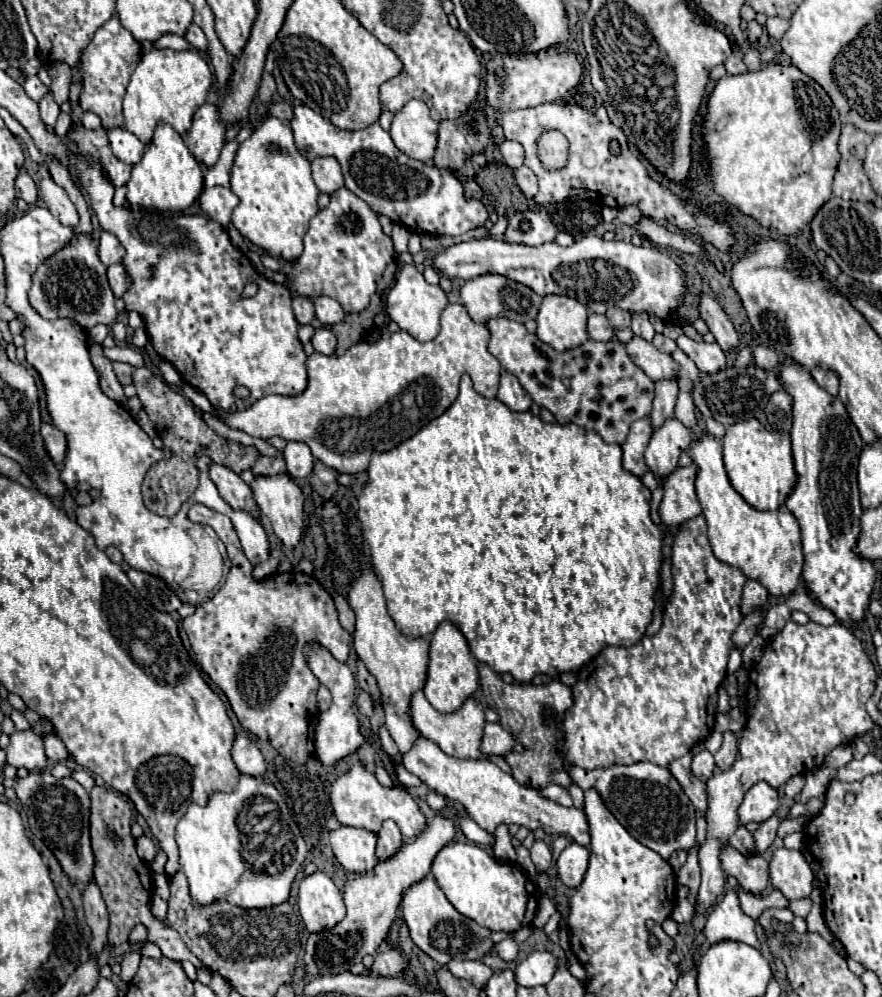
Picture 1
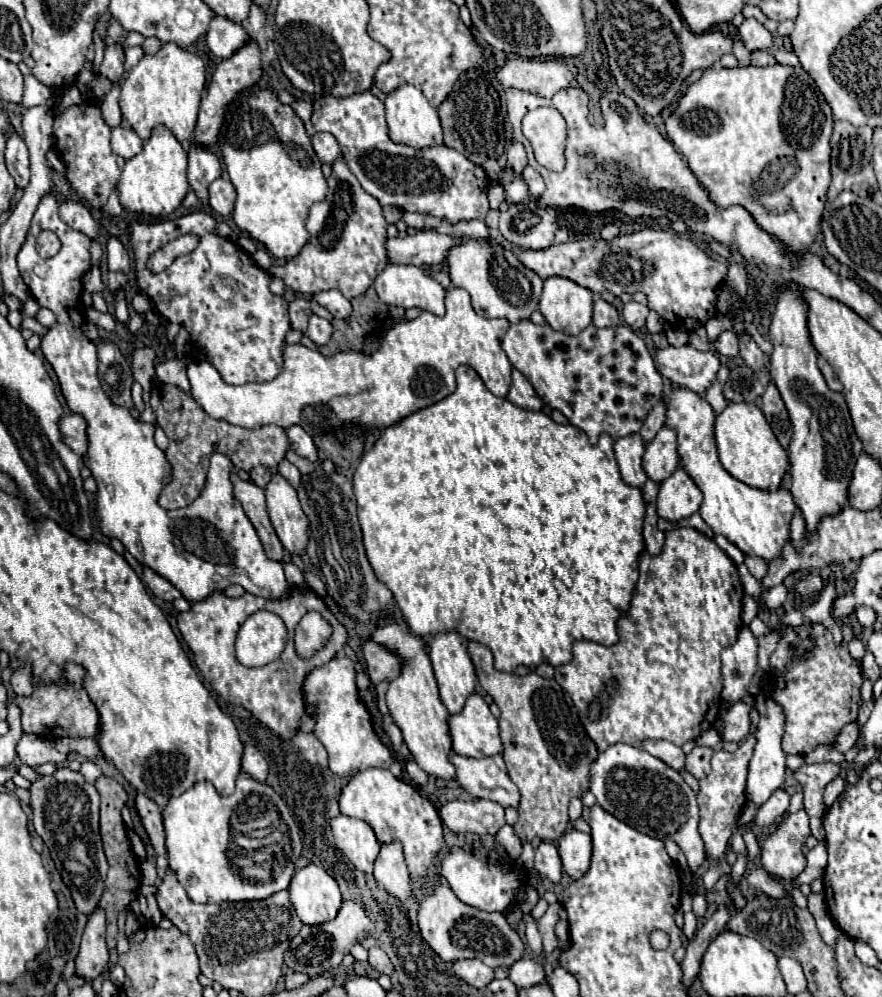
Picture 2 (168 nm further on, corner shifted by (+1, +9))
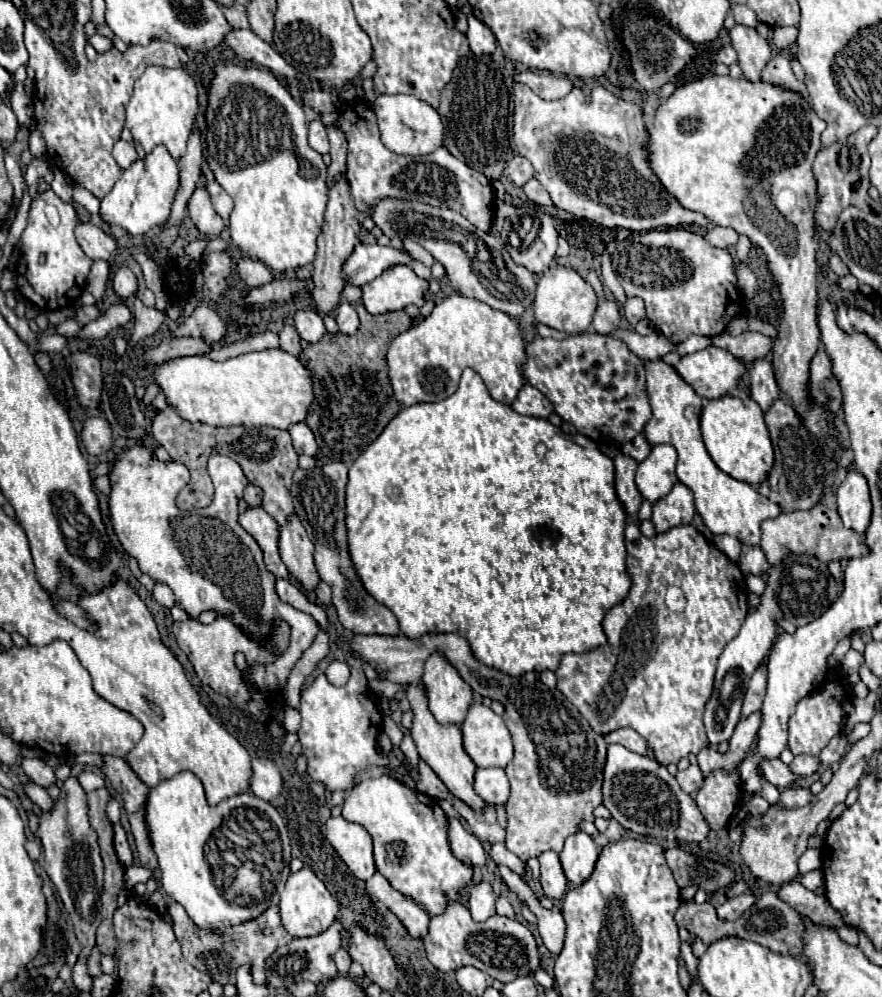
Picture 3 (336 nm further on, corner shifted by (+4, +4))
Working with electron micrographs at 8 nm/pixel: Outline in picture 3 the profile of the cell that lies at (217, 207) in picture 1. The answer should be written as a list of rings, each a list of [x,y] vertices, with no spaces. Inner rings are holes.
[[[210,182],[210,184],[206,186],[206,190],[208,190],[208,194],[210,194],[210,200],[212,200],[214,210],[216,210],[224,220],[228,220],[228,216],[230,216],[230,212],[232,212],[232,206],[234,206],[230,194],[228,194],[218,182]]]

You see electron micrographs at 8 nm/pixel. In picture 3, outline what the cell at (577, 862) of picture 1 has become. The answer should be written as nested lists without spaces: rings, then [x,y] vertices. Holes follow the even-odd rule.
[[[578,832],[566,838],[564,850],[560,852],[560,862],[570,886],[580,886],[590,878],[600,850],[602,846],[598,846],[586,832]]]

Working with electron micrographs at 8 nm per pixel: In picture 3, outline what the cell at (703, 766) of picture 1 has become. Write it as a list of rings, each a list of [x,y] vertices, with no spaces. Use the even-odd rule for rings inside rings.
[[[690,764],[686,770],[680,770],[680,772],[676,774],[676,780],[678,780],[680,788],[682,788],[686,794],[696,792],[696,790],[702,786],[702,782],[704,782],[702,772],[700,772],[700,768],[698,768],[696,764]]]

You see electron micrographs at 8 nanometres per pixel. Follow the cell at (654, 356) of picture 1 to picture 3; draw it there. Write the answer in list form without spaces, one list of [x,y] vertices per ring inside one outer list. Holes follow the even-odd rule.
[[[708,346],[700,352],[682,356],[676,372],[692,384],[702,398],[720,398],[734,390],[746,372],[746,364],[732,352],[718,346]]]

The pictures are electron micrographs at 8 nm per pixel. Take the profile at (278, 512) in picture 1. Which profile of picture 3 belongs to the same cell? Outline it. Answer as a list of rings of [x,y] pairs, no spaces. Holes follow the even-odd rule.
[[[292,516],[290,522],[280,528],[280,556],[282,556],[288,572],[306,590],[314,590],[320,580],[312,554],[314,554],[314,544],[310,542],[300,520],[296,516]]]

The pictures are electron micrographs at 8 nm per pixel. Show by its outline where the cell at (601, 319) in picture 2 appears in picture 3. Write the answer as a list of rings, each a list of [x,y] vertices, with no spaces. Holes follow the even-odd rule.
[[[600,300],[598,310],[594,314],[594,322],[592,328],[598,334],[610,334],[614,330],[618,330],[620,326],[620,308],[614,300]]]

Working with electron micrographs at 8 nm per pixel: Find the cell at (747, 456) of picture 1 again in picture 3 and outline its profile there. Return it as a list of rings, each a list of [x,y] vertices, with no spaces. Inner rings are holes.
[[[722,396],[708,400],[700,412],[700,430],[708,454],[716,466],[732,478],[758,486],[772,470],[774,450],[764,422],[764,412],[752,398],[742,400],[736,396]]]

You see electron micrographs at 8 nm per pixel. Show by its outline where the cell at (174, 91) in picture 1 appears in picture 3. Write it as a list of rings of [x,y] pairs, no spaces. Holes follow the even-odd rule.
[[[148,66],[134,84],[134,96],[126,106],[126,128],[142,144],[144,152],[152,152],[158,144],[164,144],[172,158],[180,158],[186,152],[186,142],[194,126],[198,112],[198,92],[192,76],[184,68]]]

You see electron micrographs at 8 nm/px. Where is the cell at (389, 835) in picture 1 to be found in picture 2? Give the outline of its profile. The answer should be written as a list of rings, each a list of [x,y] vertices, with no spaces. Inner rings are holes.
[[[391,841],[383,843],[381,851],[375,859],[375,879],[381,887],[385,887],[391,895],[399,897],[401,901],[409,897],[411,893],[411,877],[403,859],[403,847],[401,843]]]

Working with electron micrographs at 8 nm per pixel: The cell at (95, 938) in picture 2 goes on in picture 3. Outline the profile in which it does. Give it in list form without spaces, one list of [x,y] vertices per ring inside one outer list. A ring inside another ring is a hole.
[[[94,948],[90,958],[88,958],[88,970],[90,970],[90,976],[102,976],[102,968],[100,968],[100,950]]]

